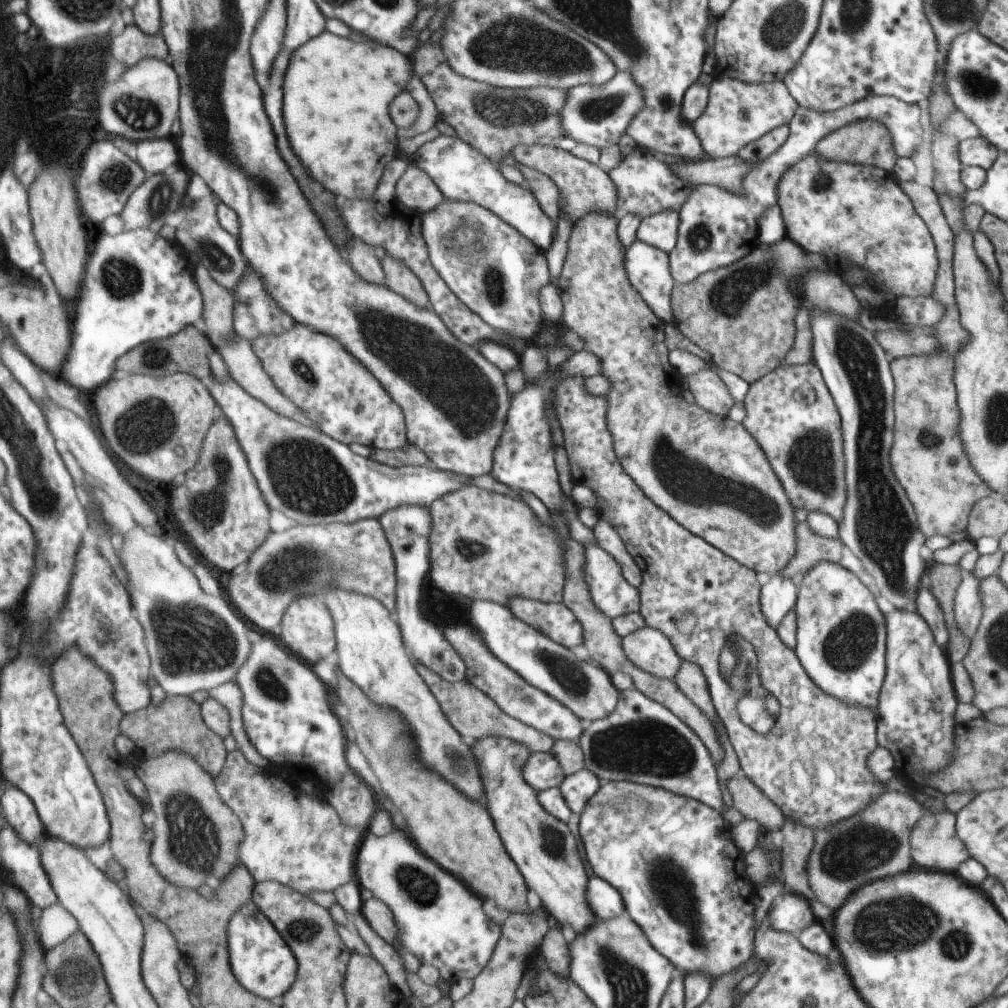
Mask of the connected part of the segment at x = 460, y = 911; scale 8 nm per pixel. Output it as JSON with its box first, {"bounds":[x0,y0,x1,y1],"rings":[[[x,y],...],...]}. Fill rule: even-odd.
{"bounds":[357,826,502,986],"rings":[[[395,826],[391,832],[380,837],[366,833],[357,855],[357,878],[359,888],[369,890],[373,897],[382,900],[393,913],[399,942],[407,947],[420,963],[437,966],[441,972],[441,980],[448,986],[459,978],[475,979],[489,964],[500,940],[502,928],[483,914],[481,900],[475,894],[471,894],[463,886],[463,882],[439,870],[435,861],[431,862],[428,856],[419,854],[401,829]]]}

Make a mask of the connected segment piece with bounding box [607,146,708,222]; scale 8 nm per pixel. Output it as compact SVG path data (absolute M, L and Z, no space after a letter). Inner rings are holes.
M635 146L631 153L622 156L620 161L607 172L608 177L612 180L613 186L616 188L616 209L614 216L619 220L625 215L634 215L640 222L647 219L648 216L656 215L661 211L677 211L679 212L683 204L688 200L688 196L692 194L697 185L682 179L675 171L674 165L678 163L699 162L708 160L688 160L687 157L677 155L666 155L659 151L651 151L647 148Z

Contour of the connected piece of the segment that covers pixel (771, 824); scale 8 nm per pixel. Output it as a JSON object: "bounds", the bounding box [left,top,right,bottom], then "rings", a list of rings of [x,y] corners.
{"bounds":[726,774,785,834],"rings":[[[743,774],[732,776],[726,783],[733,806],[741,816],[754,820],[768,833],[779,834],[785,818],[779,808],[759,792]]]}

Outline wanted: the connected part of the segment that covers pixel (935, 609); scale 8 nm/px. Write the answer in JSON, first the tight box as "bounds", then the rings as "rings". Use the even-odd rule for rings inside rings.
{"bounds":[915,585,948,649],"rings":[[[927,585],[925,587],[918,587],[917,602],[915,605],[915,611],[931,629],[936,645],[941,649],[945,648],[948,641],[948,632],[944,625],[943,610],[930,593]]]}

